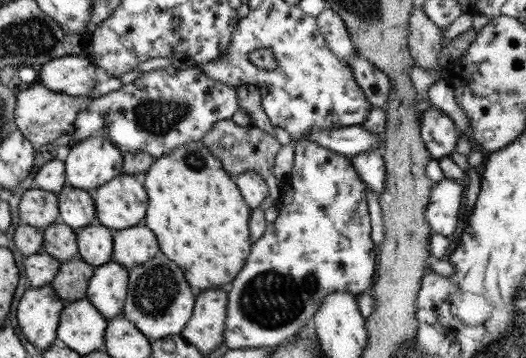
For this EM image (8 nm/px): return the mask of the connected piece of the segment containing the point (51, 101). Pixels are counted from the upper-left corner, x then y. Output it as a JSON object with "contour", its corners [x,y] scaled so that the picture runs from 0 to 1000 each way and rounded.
{"contour":[[[194,215],[177,260],[163,271],[137,271],[118,257],[99,254],[93,243],[84,243],[72,226],[57,237],[42,240],[34,257],[32,282],[32,346],[42,369],[65,411],[80,411],[103,397],[116,377],[122,377],[139,344],[146,338],[146,321],[163,304],[167,285],[188,265],[207,263],[224,254],[234,240],[228,218]]]}

